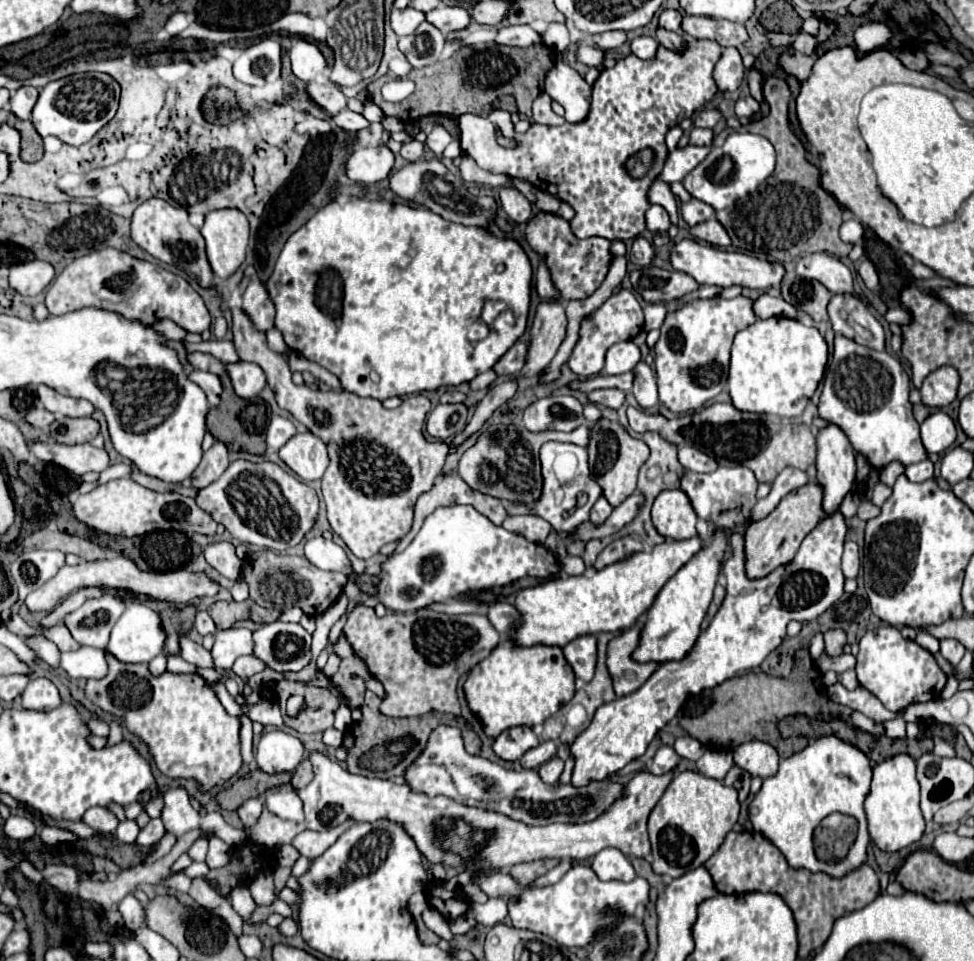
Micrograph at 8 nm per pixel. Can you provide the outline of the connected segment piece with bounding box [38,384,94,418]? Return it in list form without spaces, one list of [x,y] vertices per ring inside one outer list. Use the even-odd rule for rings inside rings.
[[[44,384],[38,386],[38,396],[40,396],[40,402],[44,404],[44,408],[54,412],[54,414],[62,414],[62,416],[70,416],[70,418],[82,418],[82,416],[92,416],[92,412],[94,412],[94,406],[88,400],[62,396]]]

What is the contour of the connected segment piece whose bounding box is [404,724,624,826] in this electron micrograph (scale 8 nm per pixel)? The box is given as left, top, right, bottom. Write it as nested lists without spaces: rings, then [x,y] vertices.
[[[438,726],[430,732],[426,748],[418,754],[418,758],[406,768],[404,780],[412,792],[422,792],[430,798],[446,796],[460,804],[482,808],[488,812],[500,812],[510,816],[512,820],[520,820],[530,826],[546,826],[554,822],[566,824],[582,824],[596,820],[606,808],[610,808],[616,800],[624,796],[624,784],[612,780],[592,780],[582,788],[574,788],[572,784],[544,784],[534,770],[506,770],[500,764],[494,764],[486,758],[470,756],[464,750],[462,734],[458,728]]]

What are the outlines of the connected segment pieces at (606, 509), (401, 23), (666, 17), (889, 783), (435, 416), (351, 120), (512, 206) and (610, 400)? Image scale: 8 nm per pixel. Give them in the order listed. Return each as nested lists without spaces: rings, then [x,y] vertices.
[[[600,496],[600,498],[596,500],[596,504],[592,506],[592,510],[590,510],[590,522],[602,524],[602,522],[610,516],[610,512],[612,512],[612,506],[608,504],[608,500],[606,500],[604,496]]]
[[[414,8],[392,10],[392,16],[390,16],[392,30],[394,30],[398,36],[412,34],[424,20],[426,20],[424,12],[418,12],[418,10],[414,10]]]
[[[664,10],[658,18],[658,26],[666,28],[666,30],[674,30],[678,32],[680,30],[680,24],[682,24],[682,14],[678,10]]]
[[[898,754],[874,764],[874,776],[870,782],[870,792],[864,800],[864,810],[868,816],[870,838],[880,850],[898,852],[920,840],[924,834],[924,818],[918,798],[920,786],[916,780],[916,762],[912,756]]]
[[[438,404],[426,422],[426,430],[436,440],[448,440],[468,424],[466,404]]]
[[[346,108],[346,110],[342,110],[340,114],[332,116],[332,124],[340,126],[342,130],[354,130],[354,132],[370,126],[370,122],[368,122],[362,114],[356,114],[356,112],[348,110],[348,108]]]
[[[500,188],[500,204],[502,204],[504,212],[518,224],[528,222],[532,218],[532,206],[520,190]]]
[[[604,388],[604,390],[592,390],[590,392],[590,400],[592,402],[610,406],[614,410],[624,404],[624,398],[626,398],[626,394],[622,390],[618,390],[618,388]]]

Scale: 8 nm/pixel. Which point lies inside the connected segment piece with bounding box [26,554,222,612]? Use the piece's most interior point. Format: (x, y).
(180, 587)

